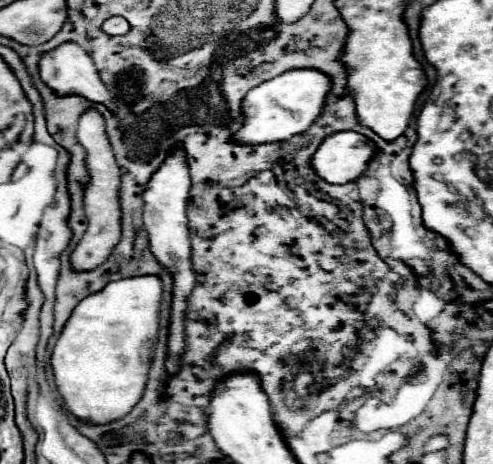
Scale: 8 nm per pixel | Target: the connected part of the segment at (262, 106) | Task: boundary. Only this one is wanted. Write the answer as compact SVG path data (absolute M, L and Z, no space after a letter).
M290 69L270 81L248 91L242 109L246 123L234 135L236 141L246 145L286 141L296 133L304 133L324 111L326 97L332 91L332 79L320 69Z

